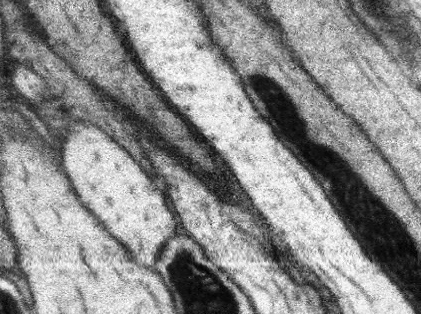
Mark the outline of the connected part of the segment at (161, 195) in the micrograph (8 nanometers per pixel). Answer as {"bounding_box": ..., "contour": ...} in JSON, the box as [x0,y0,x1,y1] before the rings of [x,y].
{"bounding_box":[61,121,182,269],"contour":[[[73,121],[67,129],[69,134],[65,135],[61,151],[62,155],[65,155],[65,173],[69,173],[76,194],[83,204],[99,217],[101,223],[104,223],[105,230],[129,250],[139,265],[153,269],[160,260],[165,244],[182,230],[175,221],[175,210],[165,189],[152,178],[144,166],[135,161],[129,151],[109,137],[101,127],[83,121]]]}

